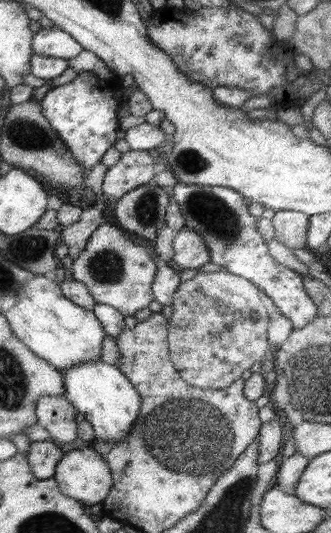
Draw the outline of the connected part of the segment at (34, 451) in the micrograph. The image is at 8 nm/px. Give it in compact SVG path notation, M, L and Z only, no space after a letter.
M49 439L30 442L25 456L32 475L38 480L45 480L53 477L56 463L64 453Z

